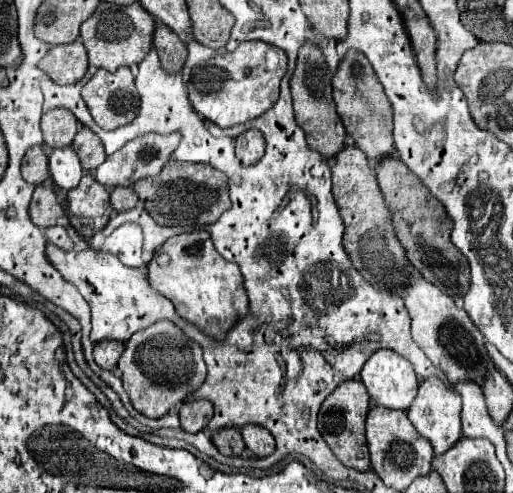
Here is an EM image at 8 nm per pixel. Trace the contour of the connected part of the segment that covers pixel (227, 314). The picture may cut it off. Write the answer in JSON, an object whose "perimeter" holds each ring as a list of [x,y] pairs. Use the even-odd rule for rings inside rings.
{"perimeter":[[[191,231],[171,237],[159,251],[167,253],[169,261],[159,265],[155,259],[149,263],[149,283],[155,291],[169,297],[175,311],[193,325],[215,339],[223,339],[235,321],[247,315],[247,295],[243,277],[235,263],[225,261],[213,247],[207,231]],[[201,249],[201,251],[189,251]]]}

